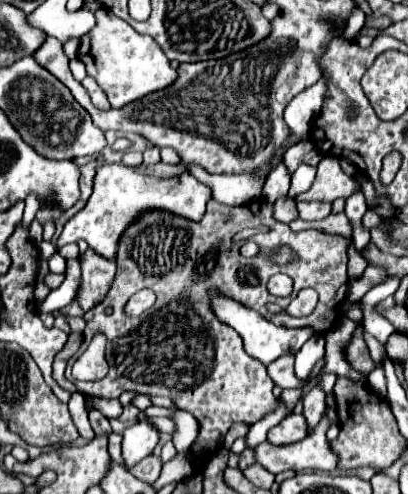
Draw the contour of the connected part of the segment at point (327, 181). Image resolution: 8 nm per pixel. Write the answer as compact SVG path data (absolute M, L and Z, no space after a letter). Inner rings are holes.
M323 157L319 161L319 171L311 189L299 195L297 201L335 201L339 197L347 199L355 191L359 191L359 183L351 175L343 173L337 159Z

